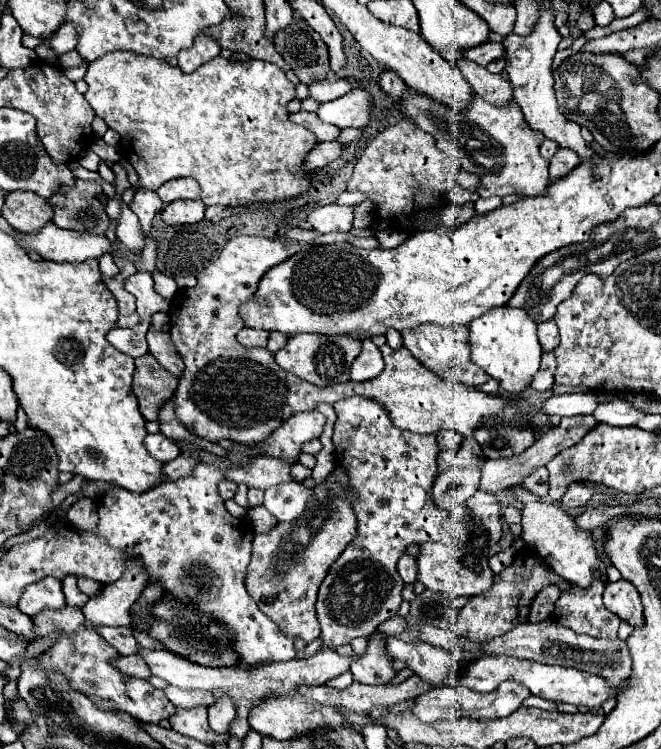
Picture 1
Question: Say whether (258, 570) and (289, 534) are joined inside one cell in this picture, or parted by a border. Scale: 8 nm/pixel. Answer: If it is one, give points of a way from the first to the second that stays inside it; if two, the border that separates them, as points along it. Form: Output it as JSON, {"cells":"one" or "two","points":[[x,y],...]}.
{"cells":"one","points":[[278,557]]}

